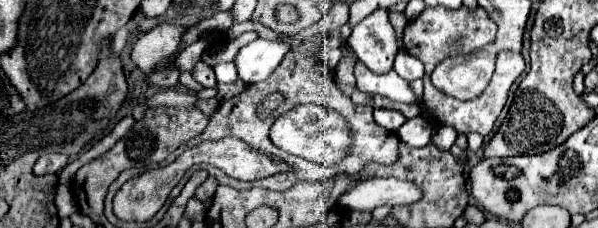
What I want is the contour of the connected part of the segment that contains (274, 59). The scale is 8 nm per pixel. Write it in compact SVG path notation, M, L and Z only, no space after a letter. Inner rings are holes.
M258 38L252 44L240 48L240 52L236 54L234 62L238 68L238 76L246 84L262 82L274 72L274 68L278 68L286 52L290 52L290 46L286 42Z

